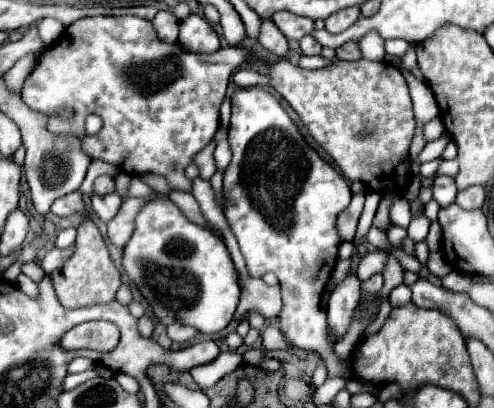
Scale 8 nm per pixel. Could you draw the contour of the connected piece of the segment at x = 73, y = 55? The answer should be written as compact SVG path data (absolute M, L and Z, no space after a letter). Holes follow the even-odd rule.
M95 16L95 18L83 18L75 24L71 24L69 28L63 30L63 34L51 44L51 48L45 52L45 56L41 58L39 66L29 74L29 78L25 80L25 86L23 86L23 100L27 102L27 106L31 106L33 110L37 112L43 112L49 116L49 130L55 130L57 134L79 134L83 138L83 150L87 150L87 154L91 158L99 158L99 160L105 160L109 164L115 164L119 166L123 172L127 174L147 174L147 172L153 172L153 174L161 174L169 180L169 184L177 190L183 190L183 192L191 192L191 180L185 178L183 170L187 164L191 164L191 158L195 152L201 150L201 146L207 146L207 142L215 136L217 128L219 128L219 108L221 108L221 102L225 98L225 82L229 82L231 74L241 68L241 64L263 64L263 58L257 54L257 52L251 52L247 48L221 48L217 50L215 54L191 54L187 50L183 50L181 46L177 44L165 44L165 42L159 42L151 22L143 20L143 18L135 18L135 16ZM59 110L71 110L73 116L71 120L61 120L59 118ZM89 114L97 114L101 120L103 120L103 128L93 134L93 136L85 136L85 118Z

